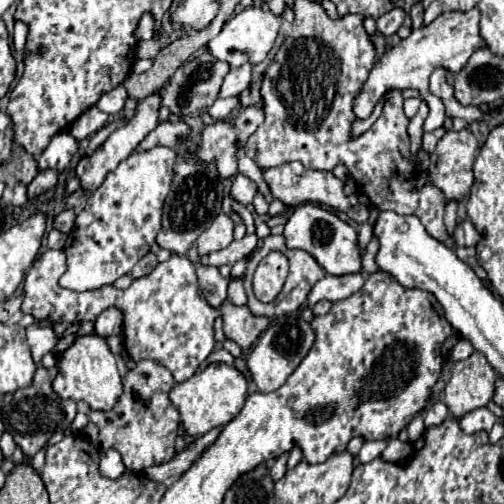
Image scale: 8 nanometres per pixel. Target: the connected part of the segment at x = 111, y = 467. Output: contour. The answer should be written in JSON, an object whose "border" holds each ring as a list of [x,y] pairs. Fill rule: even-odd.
{"border":[[[108,450],[100,454],[100,474],[106,478],[118,478],[120,474],[124,474],[124,464],[122,458],[116,450]]]}

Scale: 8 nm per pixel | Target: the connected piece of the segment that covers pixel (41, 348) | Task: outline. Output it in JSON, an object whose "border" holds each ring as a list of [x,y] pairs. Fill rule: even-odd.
{"border":[[[30,324],[26,328],[26,336],[28,336],[28,344],[32,348],[32,358],[36,362],[40,362],[40,358],[44,354],[52,352],[52,348],[60,340],[60,336],[56,336],[50,326],[40,326],[40,324]]]}

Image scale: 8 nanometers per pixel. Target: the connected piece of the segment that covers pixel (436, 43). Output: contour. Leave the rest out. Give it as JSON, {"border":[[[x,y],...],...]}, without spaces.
{"border":[[[454,10],[454,12],[440,14],[434,22],[430,22],[424,28],[412,30],[412,34],[406,40],[402,40],[398,46],[390,48],[380,56],[380,60],[376,62],[376,66],[372,68],[364,84],[364,90],[354,102],[354,114],[358,118],[368,118],[386,90],[416,88],[429,107],[423,129],[429,129],[431,132],[441,127],[446,119],[445,106],[440,98],[429,90],[430,74],[436,70],[436,66],[442,66],[444,70],[450,70],[452,73],[459,72],[472,56],[472,50],[484,46],[484,40],[480,38],[480,32],[478,32],[478,20],[480,20],[478,10],[468,10],[468,12]]]}

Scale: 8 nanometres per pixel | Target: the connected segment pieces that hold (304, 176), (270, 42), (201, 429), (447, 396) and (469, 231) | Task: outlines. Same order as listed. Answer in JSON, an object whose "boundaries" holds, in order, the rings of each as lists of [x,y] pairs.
{"boundaries":[[[[284,163],[278,168],[266,170],[264,172],[264,180],[270,184],[272,196],[278,198],[288,212],[292,212],[296,206],[300,204],[324,204],[330,206],[334,210],[346,212],[348,208],[352,208],[354,198],[344,194],[344,182],[338,180],[332,172],[324,172],[324,170],[311,170],[305,167],[292,167],[292,163]]],[[[250,6],[250,8],[242,10],[240,14],[232,16],[230,20],[226,20],[222,32],[208,42],[208,48],[212,50],[212,54],[216,58],[228,62],[230,66],[242,66],[244,62],[258,64],[258,62],[262,62],[268,56],[270,48],[274,46],[278,30],[280,30],[280,24],[282,24],[282,16],[276,16],[270,10],[262,10],[262,8]]],[[[210,364],[206,370],[196,372],[192,378],[176,384],[174,390],[170,392],[170,400],[180,412],[184,430],[194,438],[206,434],[212,428],[226,426],[242,410],[246,396],[248,396],[246,376],[228,364]]],[[[474,352],[470,358],[454,364],[452,378],[444,388],[444,402],[450,412],[460,418],[492,400],[494,380],[496,372],[488,360],[480,352]]],[[[468,218],[460,224],[460,230],[464,234],[464,246],[476,246],[476,242],[480,240],[480,234],[476,232],[476,228],[472,226],[472,222]]]]}

